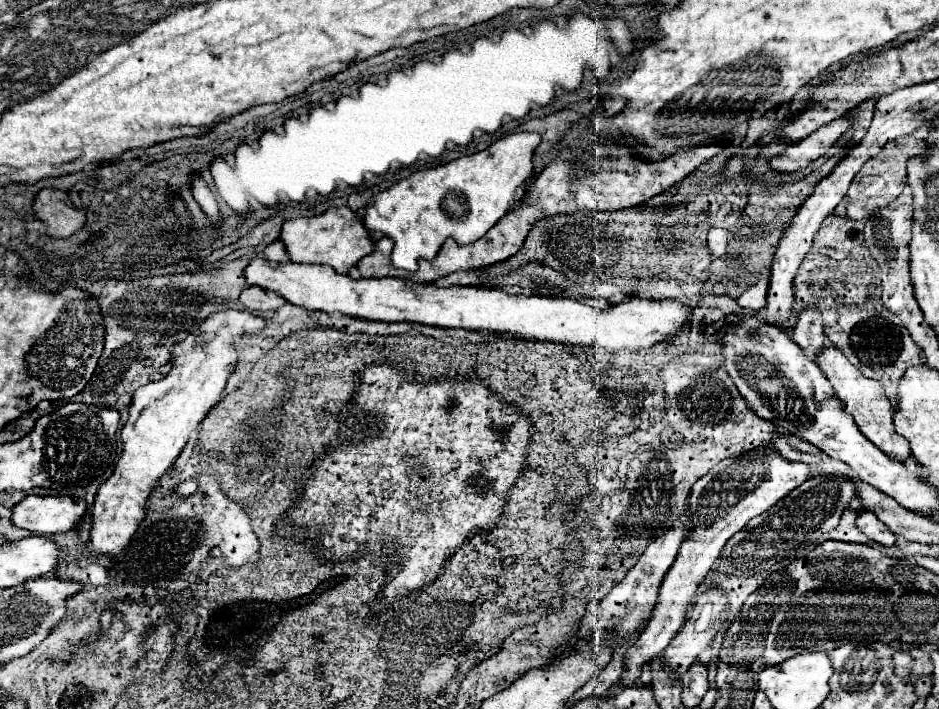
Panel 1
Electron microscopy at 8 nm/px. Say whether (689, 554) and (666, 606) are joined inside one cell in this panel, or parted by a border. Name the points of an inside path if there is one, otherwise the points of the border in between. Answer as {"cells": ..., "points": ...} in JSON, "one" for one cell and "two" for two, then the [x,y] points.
{"cells":"one","points":[[675,580]]}

